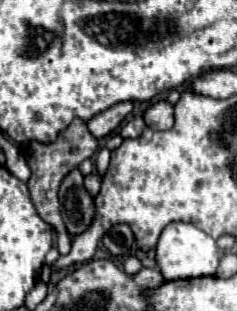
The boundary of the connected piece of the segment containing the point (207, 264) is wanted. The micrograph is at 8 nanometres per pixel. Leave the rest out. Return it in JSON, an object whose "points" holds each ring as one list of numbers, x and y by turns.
{"points":[[178,221,178,223,166,225,158,239,158,245,156,245,156,263,158,263,166,281,216,275,218,261,220,261,220,251,216,247,216,241,202,229,194,227,192,223]]}

